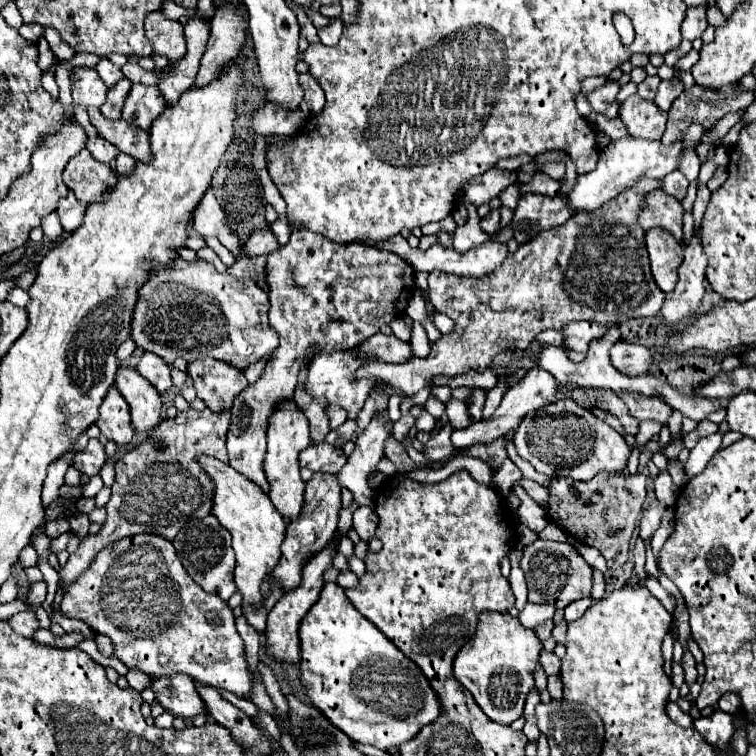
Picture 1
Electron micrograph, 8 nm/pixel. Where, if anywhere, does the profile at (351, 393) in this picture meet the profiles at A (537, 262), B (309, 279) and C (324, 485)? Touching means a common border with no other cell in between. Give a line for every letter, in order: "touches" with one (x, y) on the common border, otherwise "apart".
A: touches (364, 376)
B: touches (326, 352)
C: apart

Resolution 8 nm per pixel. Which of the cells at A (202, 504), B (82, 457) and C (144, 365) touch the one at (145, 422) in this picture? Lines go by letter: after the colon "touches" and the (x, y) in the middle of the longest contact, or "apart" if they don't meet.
A: touches (153, 429)
B: apart
C: touches (148, 381)

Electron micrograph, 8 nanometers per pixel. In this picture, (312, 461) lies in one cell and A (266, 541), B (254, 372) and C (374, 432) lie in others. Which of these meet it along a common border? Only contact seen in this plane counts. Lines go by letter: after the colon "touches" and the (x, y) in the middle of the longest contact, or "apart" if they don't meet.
A: apart
B: apart
C: touches (342, 466)

